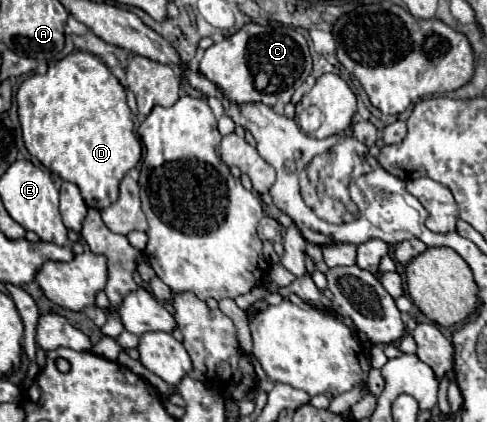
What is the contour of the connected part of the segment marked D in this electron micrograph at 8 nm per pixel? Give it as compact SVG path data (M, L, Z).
M74 50L66 58L58 60L56 66L48 68L46 74L34 74L26 78L16 92L16 102L26 150L50 172L58 174L62 180L74 182L90 208L108 208L118 198L120 180L138 164L142 154L142 146L134 136L132 112L126 104L124 88L110 68L94 54Z

